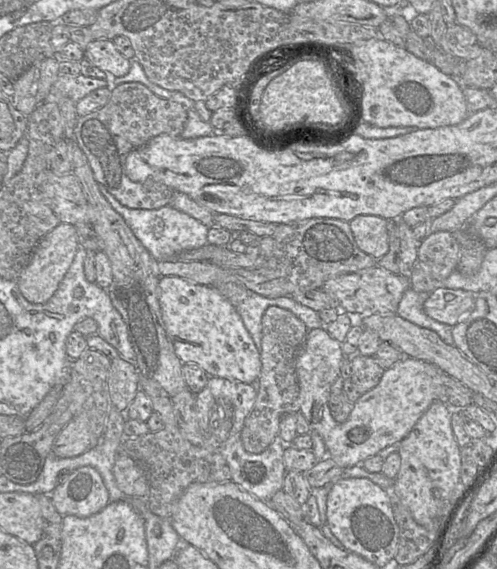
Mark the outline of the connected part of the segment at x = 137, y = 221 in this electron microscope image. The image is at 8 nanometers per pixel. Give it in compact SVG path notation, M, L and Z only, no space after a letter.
M103 186L100 191L112 208L119 213L134 235L148 249L157 261L173 260L184 251L196 249L208 244L209 227L205 226L190 215L181 212L170 204L159 209L132 209L122 205Z

